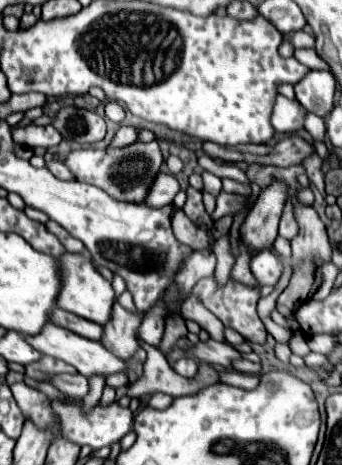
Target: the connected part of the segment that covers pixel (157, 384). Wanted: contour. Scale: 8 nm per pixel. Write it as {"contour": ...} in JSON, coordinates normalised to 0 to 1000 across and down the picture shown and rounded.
{"contour":[[[415,740],[412,746],[430,753],[436,791],[418,796],[418,809],[401,822],[377,826],[371,847],[383,856],[389,852],[412,856],[424,847],[453,847],[453,843],[477,843],[477,847],[518,856],[535,847],[570,847],[640,822],[640,800],[623,787],[594,783],[570,813],[535,813],[535,809],[518,809],[518,800],[494,787],[488,770],[459,748],[427,740]]]}

